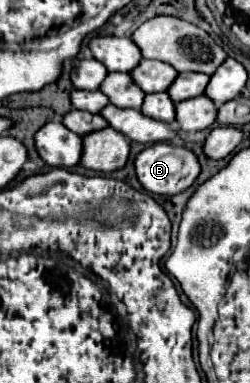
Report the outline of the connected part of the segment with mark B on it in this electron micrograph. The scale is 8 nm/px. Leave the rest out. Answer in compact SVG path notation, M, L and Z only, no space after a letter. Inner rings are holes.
M169 143L149 145L135 157L135 173L137 173L139 183L147 191L157 193L157 195L177 195L177 193L185 191L197 179L199 171L201 171L201 167L197 163L197 157L189 149L175 147Z

